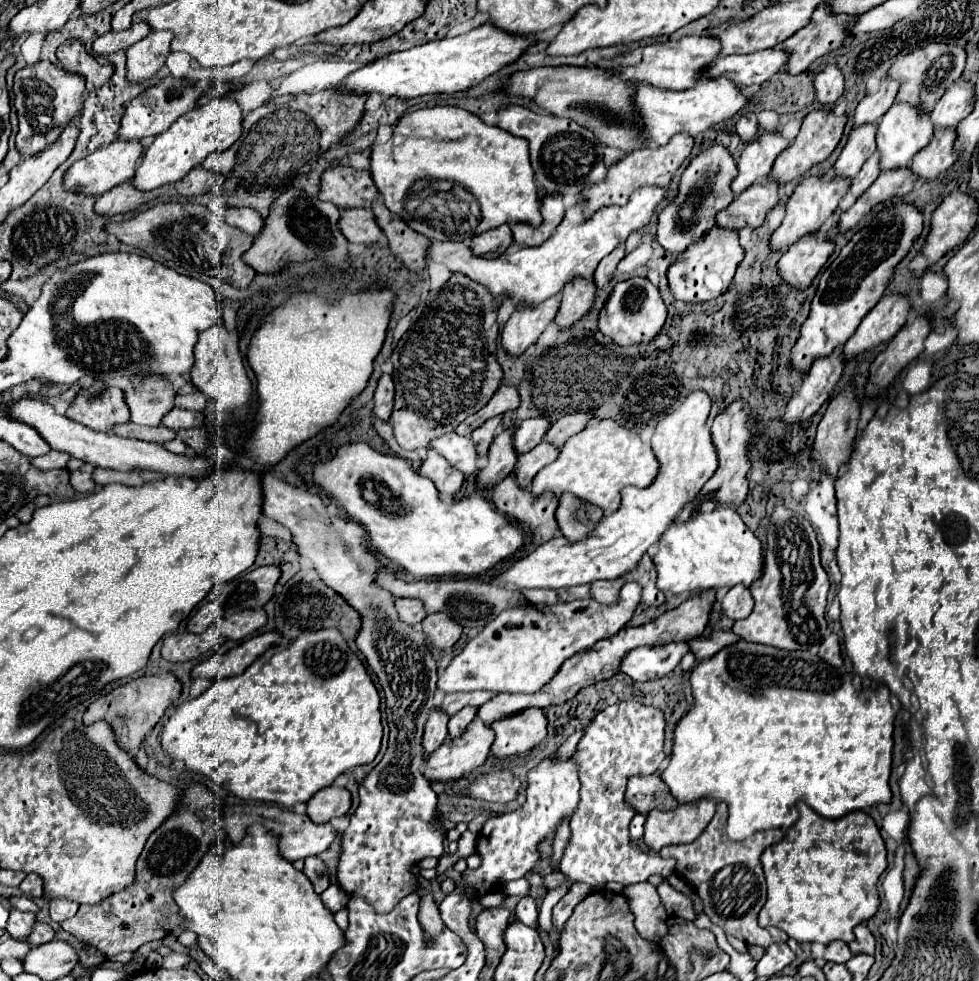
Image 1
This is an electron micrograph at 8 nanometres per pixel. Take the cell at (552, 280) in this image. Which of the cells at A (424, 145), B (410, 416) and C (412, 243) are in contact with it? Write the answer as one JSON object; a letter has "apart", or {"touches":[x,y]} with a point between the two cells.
{"A":{"touches":[445,240]},"B":{"touches":[478,283]},"C":{"touches":[426,251]}}

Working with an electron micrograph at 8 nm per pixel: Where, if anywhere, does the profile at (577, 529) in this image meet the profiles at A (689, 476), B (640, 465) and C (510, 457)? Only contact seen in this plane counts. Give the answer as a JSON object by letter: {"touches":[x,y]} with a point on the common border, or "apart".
{"A":{"touches":[587,533]},"B":{"touches":[584,500]},"C":"apart"}

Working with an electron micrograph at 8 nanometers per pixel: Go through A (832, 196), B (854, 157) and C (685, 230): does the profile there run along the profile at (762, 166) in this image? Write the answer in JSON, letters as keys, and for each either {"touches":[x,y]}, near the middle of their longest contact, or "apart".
{"A":"apart","B":"apart","C":{"touches":[732,180]}}

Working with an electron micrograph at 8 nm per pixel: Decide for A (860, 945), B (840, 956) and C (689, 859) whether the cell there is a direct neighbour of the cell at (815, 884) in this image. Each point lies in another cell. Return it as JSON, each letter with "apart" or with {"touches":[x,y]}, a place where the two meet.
{"A":{"touches":[853,931]},"B":{"touches":[837,939]},"C":{"touches":[766,890]}}

